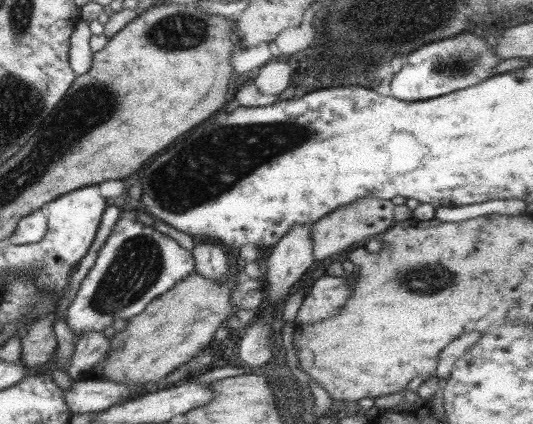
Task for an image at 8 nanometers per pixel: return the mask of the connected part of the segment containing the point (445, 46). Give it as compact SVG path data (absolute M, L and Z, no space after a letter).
M469 30L463 31L457 34L456 37L429 43L404 57L404 63L401 69L393 75L390 81L390 96L402 102L418 102L433 99L440 95L481 83L483 79L493 76L491 69L498 62L498 57L490 51L490 45L487 42L479 39L479 37L475 37L475 34Z

